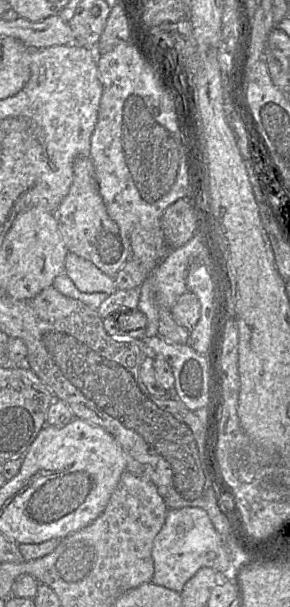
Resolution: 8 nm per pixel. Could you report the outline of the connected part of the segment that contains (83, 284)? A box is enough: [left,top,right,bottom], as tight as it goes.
[64,253,117,295]

